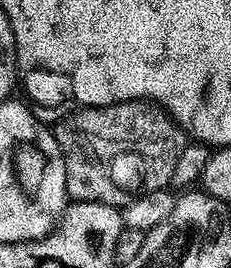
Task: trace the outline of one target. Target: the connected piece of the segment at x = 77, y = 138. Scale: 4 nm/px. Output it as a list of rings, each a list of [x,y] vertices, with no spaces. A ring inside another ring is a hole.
[[[125,100],[103,108],[71,111],[52,131],[62,148],[66,171],[66,195],[71,201],[95,200],[121,209],[136,195],[130,179],[146,176],[145,191],[166,188],[188,137],[169,112],[152,100]]]

